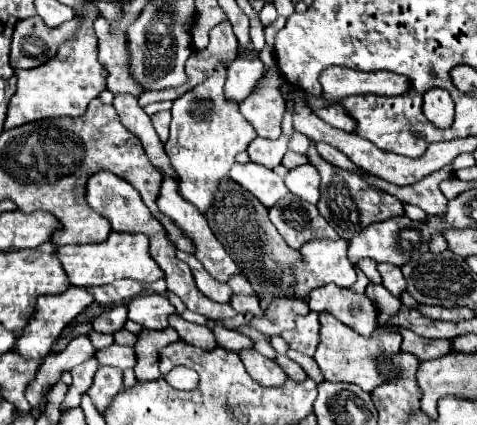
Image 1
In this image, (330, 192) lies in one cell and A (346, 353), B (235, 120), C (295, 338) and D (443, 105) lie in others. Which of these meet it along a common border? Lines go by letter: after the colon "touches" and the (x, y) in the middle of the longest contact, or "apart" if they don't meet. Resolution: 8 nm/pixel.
A: apart
B: apart
C: apart
D: apart

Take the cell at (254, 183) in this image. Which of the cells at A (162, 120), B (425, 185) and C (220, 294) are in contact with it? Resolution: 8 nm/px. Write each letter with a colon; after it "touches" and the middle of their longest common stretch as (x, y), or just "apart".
A: apart
B: apart
C: apart

